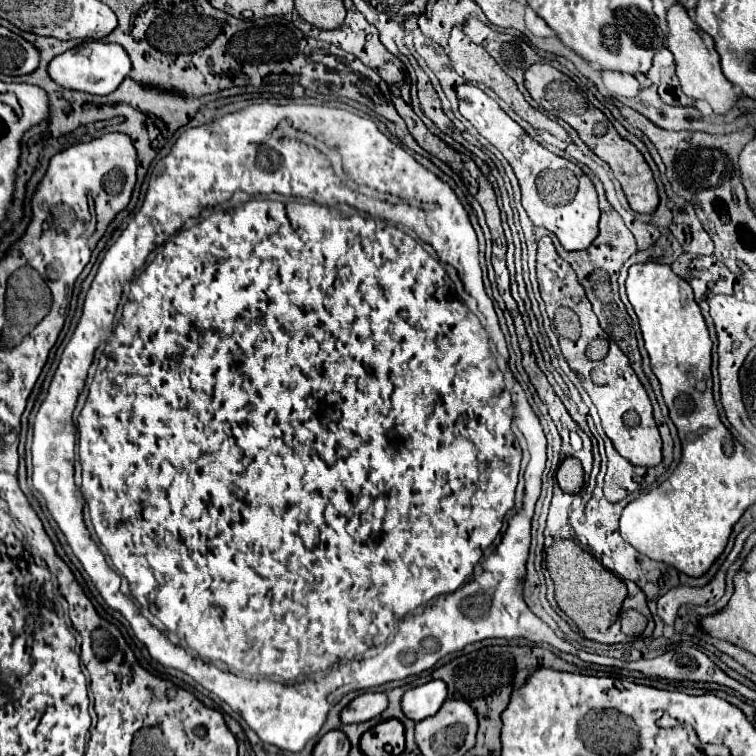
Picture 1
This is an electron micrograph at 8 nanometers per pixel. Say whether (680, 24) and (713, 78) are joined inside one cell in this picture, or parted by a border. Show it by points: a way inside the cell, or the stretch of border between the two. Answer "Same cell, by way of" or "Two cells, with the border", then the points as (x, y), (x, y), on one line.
Same cell, by way of (693, 51)

